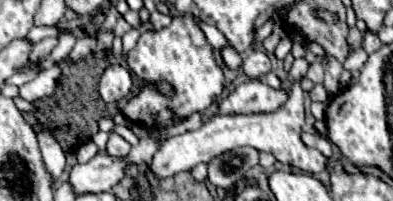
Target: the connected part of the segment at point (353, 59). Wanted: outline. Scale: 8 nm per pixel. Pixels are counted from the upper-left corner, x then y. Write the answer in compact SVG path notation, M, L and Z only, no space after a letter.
M360 47L349 53L347 59L343 63L343 68L355 75L360 71L362 66L364 66L367 59L368 55L366 51Z

